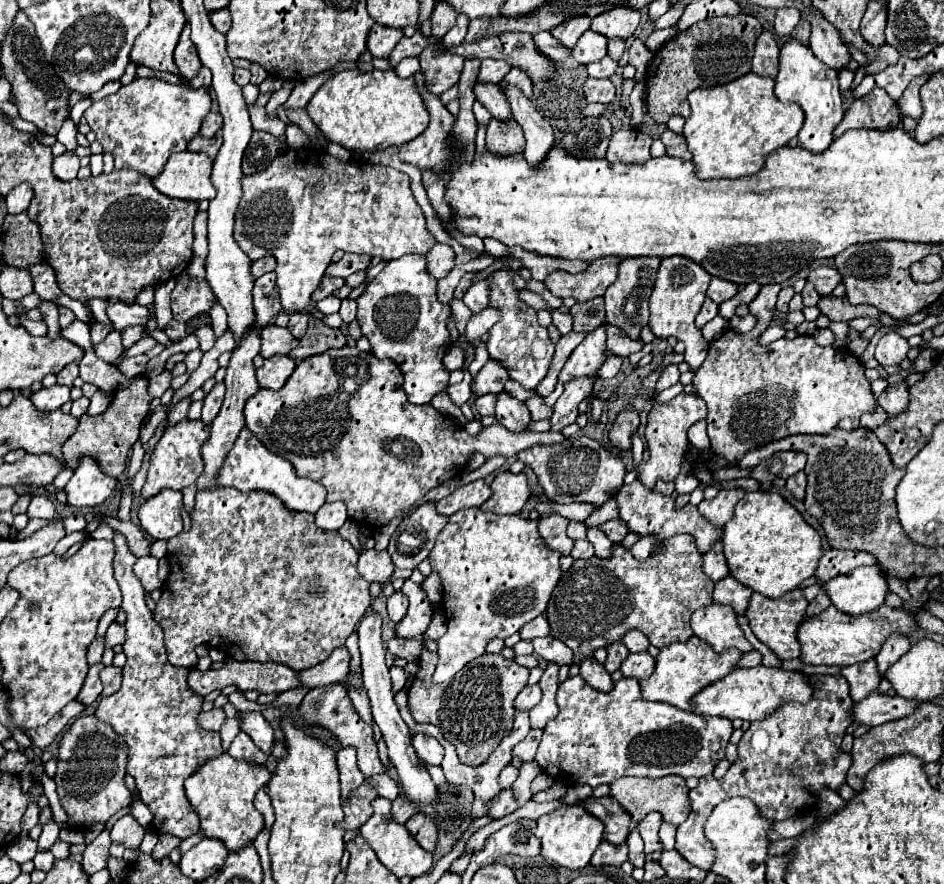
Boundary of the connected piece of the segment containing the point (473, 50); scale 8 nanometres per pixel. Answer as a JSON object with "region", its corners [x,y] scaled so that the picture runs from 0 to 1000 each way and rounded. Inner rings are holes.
{"region":[[[535,36],[535,38],[524,38],[524,41],[512,41],[505,48],[488,50],[484,54],[476,54],[476,59],[486,61],[490,66],[535,68],[541,75],[556,79],[565,93],[569,93],[573,88],[582,88],[588,81],[582,66],[573,63],[565,54],[565,41],[563,38]]]}

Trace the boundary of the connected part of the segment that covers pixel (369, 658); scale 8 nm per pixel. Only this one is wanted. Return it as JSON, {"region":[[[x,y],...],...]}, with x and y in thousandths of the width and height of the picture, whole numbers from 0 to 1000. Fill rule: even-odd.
{"region":[[[389,692],[378,710],[378,717],[380,717],[380,738],[382,738],[382,756],[385,756],[385,776],[391,785],[391,792],[393,792],[397,819],[404,824],[408,842],[412,846],[412,857],[414,857],[416,867],[421,869],[423,887],[435,907],[454,912],[463,903],[463,894],[461,894],[461,887],[459,887],[454,873],[444,864],[444,857],[440,853],[435,835],[433,835],[433,824],[427,817],[427,812],[421,803],[421,796],[416,792],[416,785],[414,785],[412,756],[408,753],[408,731],[404,726],[404,695]]]}

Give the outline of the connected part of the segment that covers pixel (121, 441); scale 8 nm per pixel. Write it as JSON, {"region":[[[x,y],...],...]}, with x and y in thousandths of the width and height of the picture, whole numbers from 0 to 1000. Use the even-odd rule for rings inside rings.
{"region":[[[154,425],[143,428],[135,439],[126,439],[120,446],[120,452],[115,457],[115,462],[107,468],[107,471],[86,471],[84,473],[84,484],[82,489],[71,498],[71,502],[67,505],[67,516],[71,523],[71,529],[82,532],[82,527],[86,525],[88,518],[99,516],[99,520],[103,520],[105,529],[118,538],[118,541],[126,541],[132,529],[135,529],[135,516],[139,505],[145,500],[147,495],[147,486],[149,480],[154,475],[154,471],[158,468],[158,457],[160,457],[160,448],[156,443],[158,430]]]}

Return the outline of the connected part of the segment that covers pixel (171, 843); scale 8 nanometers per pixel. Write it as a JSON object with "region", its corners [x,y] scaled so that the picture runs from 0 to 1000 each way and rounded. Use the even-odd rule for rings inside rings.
{"region":[[[171,943],[168,946],[168,952],[166,952],[166,957],[162,959],[162,971],[175,971],[175,968],[179,968],[179,964],[183,962],[183,959],[188,959],[192,955],[192,950],[190,948],[185,948],[183,943]]]}

